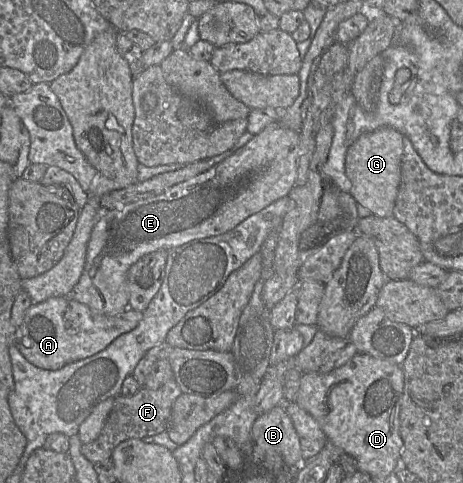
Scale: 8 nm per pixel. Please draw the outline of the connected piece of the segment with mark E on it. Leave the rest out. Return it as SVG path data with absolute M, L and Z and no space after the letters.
M277 120L206 172L178 183L158 196L126 204L122 208L106 212L92 229L87 246L85 266L70 297L87 305L93 311L108 316L125 311L129 308L127 272L135 262L144 255L160 249L169 250L196 239L226 233L249 216L261 211L276 200L288 196L297 182L300 149L300 131L289 129Z

